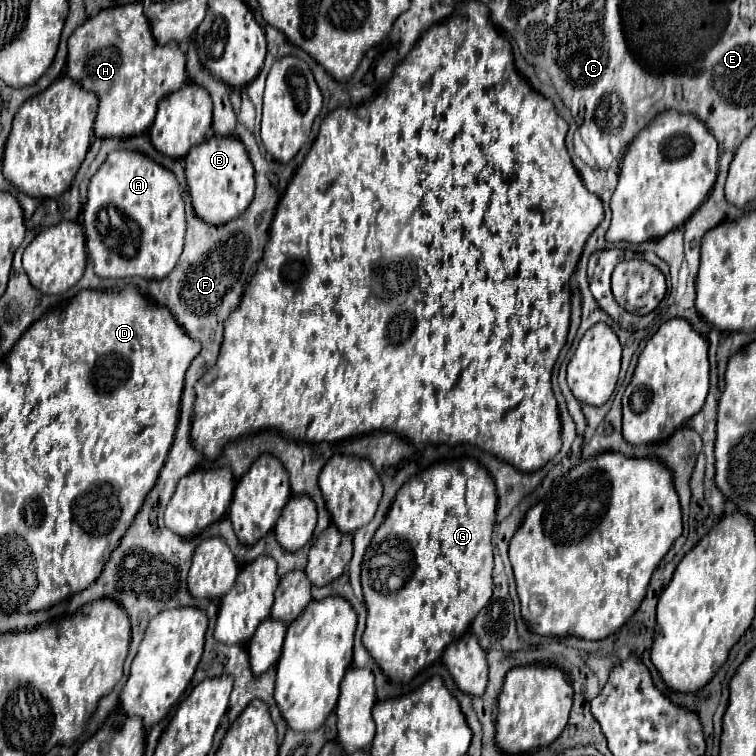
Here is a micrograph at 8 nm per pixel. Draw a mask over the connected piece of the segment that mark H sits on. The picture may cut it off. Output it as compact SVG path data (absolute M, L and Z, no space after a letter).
M139 2L101 10L69 36L67 76L99 96L93 132L97 138L129 138L149 130L159 100L185 82L185 54L177 42L159 46Z

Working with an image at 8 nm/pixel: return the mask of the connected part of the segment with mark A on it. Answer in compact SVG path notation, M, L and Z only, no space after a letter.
M133 150L111 152L91 178L83 210L87 252L101 278L165 278L179 260L185 238L185 202L175 174Z

